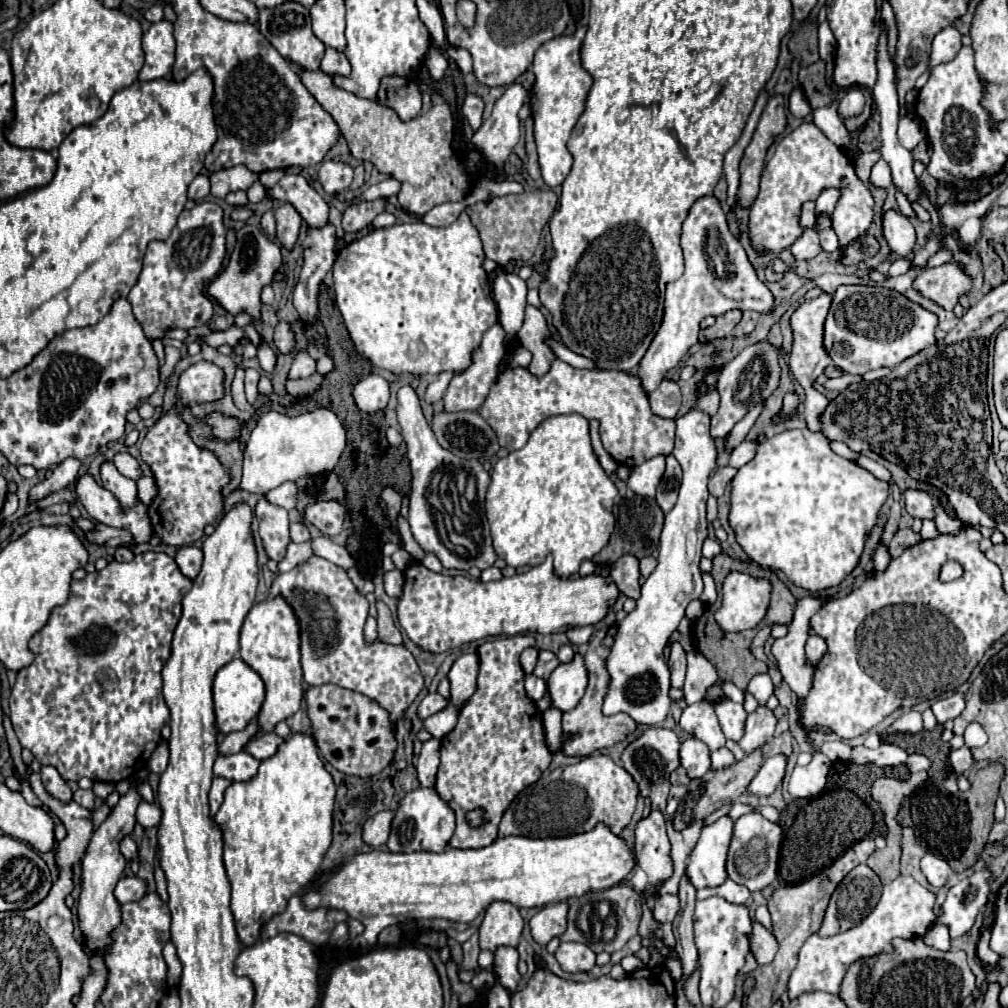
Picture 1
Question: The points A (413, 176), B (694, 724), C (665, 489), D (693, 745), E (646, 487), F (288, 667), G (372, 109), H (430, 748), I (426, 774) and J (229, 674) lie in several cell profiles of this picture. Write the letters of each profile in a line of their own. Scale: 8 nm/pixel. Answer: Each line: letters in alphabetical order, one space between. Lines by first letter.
A G
B
C
D
E
F
H I
J

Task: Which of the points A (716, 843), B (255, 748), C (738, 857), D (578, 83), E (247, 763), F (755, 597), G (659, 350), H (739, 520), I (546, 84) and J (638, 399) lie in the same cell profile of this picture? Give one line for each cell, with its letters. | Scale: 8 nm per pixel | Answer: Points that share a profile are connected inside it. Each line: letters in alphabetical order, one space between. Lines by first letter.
A
B
C
D I
E
F
G
H
J

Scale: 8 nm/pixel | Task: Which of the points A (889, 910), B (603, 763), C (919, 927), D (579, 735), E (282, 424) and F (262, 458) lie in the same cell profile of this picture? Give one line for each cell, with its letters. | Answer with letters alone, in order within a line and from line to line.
A C
B
D
E F

